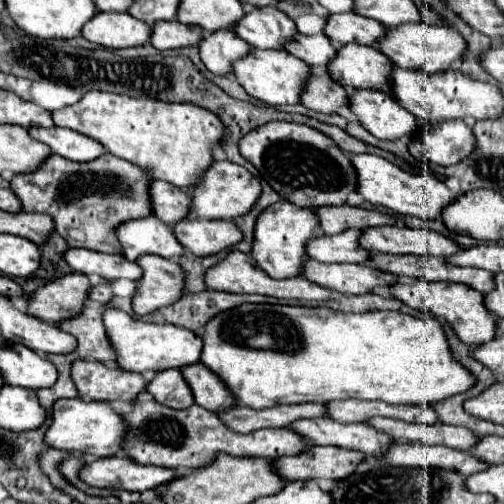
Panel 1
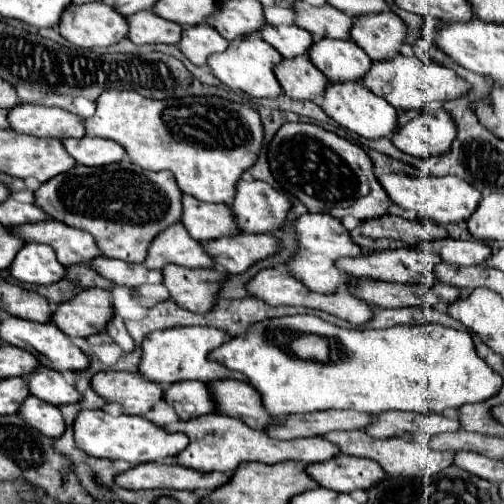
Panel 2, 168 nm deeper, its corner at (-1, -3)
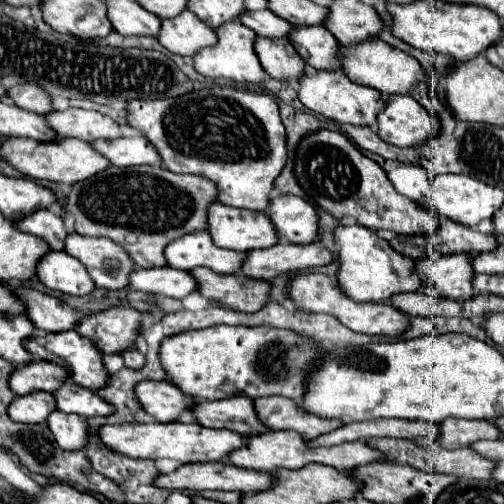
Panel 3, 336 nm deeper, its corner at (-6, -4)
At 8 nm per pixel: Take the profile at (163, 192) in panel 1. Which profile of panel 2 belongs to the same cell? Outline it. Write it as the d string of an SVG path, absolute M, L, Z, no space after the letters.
M183 195L183 225L199 243L241 233L229 205L195 201L191 195Z

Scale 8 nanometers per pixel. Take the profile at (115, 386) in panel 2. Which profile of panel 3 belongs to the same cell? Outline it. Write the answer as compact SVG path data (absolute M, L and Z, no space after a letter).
M142 380L136 384L136 398L142 408L158 422L174 422L182 410L192 406L192 398L186 398L178 386L168 380Z

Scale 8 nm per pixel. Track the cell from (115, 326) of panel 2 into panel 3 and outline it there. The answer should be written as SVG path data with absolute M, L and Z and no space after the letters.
M132 348L132 350L124 350L122 354L124 362L128 368L138 368L138 366L144 366L144 354L138 350L138 348Z

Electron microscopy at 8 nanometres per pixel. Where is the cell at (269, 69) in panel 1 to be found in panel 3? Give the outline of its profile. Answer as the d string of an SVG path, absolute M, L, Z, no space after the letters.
M232 22L232 26L224 26L224 30L216 30L216 34L218 34L218 46L200 50L194 56L194 68L206 78L226 78L238 84L260 84L266 78L266 72L254 52L256 34L240 22Z

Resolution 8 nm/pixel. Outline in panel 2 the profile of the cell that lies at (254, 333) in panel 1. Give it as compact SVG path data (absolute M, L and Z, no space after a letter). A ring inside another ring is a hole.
M315 315L279 317L253 325L247 335L233 337L215 351L209 359L223 363L231 371L241 371L249 383L261 393L265 409L275 417L287 417L295 413L313 413L329 409L353 409L371 415L383 411L413 411L413 413L443 413L445 409L459 409L467 403L481 403L495 397L503 387L503 377L495 373L473 347L473 339L467 331L447 329L441 325L397 325L391 329L341 329L321 321ZM299 335L321 335L335 339L341 345L341 359L337 363L319 363L299 359L291 343Z

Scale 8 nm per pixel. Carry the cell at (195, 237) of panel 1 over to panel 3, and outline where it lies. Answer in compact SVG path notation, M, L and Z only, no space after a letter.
M278 242L270 248L256 248L250 250L242 262L242 274L256 280L272 280L278 274L288 274L302 268L324 266L332 260L332 254L314 244L288 244Z

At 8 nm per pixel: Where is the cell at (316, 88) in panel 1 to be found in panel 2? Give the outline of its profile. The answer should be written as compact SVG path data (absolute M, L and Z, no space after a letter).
M295 57L291 61L287 59L281 59L279 65L275 65L275 77L283 89L285 95L289 95L291 99L313 99L313 95L321 95L323 89L327 87L327 79L325 75L307 59L307 57Z

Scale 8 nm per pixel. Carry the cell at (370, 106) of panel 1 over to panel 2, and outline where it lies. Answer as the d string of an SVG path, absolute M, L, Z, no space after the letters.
M339 81L339 83L327 83L327 89L321 95L319 107L337 121L341 127L355 131L361 137L367 139L379 139L379 137L391 137L397 127L397 111L383 101L383 97L377 97L371 93L361 81Z

